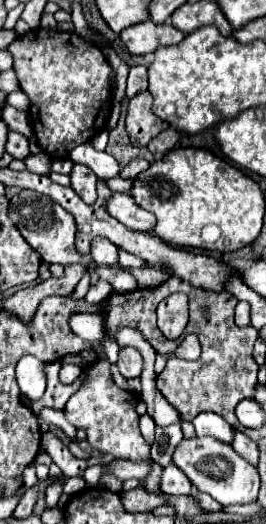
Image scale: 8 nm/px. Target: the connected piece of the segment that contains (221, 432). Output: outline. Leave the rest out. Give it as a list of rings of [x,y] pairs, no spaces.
[[[201,413],[193,419],[193,425],[195,425],[195,431],[203,431],[203,435],[215,437],[223,443],[233,441],[235,429],[223,417],[219,417],[217,413]]]

